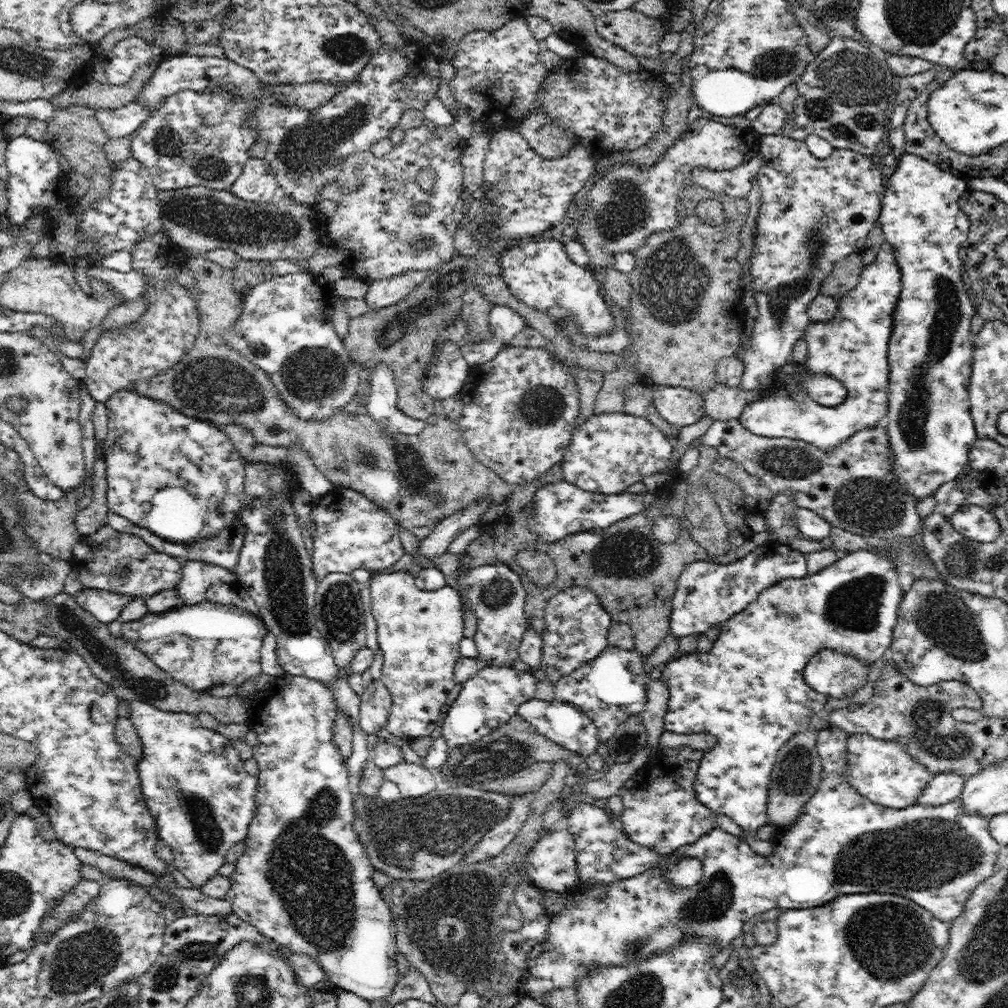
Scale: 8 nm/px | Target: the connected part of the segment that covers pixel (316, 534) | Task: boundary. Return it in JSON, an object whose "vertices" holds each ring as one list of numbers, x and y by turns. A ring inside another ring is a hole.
{"vertices":[[334,485,330,492,311,504,310,520,314,523,311,557,318,584,331,573,351,574,356,568,370,571,390,568,404,554,395,519,361,492]]}

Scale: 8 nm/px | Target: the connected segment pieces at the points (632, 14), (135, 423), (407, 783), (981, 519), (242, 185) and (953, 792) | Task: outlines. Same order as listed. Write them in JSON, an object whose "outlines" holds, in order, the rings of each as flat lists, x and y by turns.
{"outlines":[[[633,9,601,12,595,17,596,32,604,40,623,47,636,57,656,58,660,40,668,33,668,25,660,19]],[[133,388,122,389,114,393,106,402,107,415,109,418,107,424,107,438,103,443,104,463,106,463,106,480,107,480,107,502,109,510,114,513,128,518,135,525,144,527,156,536,166,539,166,542,193,543,202,539,216,536,219,530,234,521,238,512,241,510,241,500,244,490,245,464,247,461,234,447,234,444,226,435,226,430,221,426,214,425,209,421,192,418,190,415,182,414,181,411,174,410,170,404,161,400,148,398,144,394,138,394]],[[406,761,399,762,390,768,384,769,384,779,391,780,398,788,403,798,420,797,430,794,436,790,436,779,422,763,408,763]],[[974,504,956,509,950,521,960,534,972,541,989,543,1001,533,999,520,993,512]],[[250,157,230,190,246,202,272,202,278,188,275,174,267,169,263,158]],[[956,772,942,773,934,776,922,795,918,797,917,804,921,806,939,806,953,802,962,795,964,776]]]}

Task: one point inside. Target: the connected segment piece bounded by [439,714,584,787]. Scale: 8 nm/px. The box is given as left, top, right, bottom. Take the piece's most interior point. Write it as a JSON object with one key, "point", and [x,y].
{"point":[507,749]}

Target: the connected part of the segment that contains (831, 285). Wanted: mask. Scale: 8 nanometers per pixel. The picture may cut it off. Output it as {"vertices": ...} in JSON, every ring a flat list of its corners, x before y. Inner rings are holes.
{"vertices":[[852,253,841,258,821,284,819,292,841,302,842,298,858,283,860,275,867,265,862,261,861,253]]}

